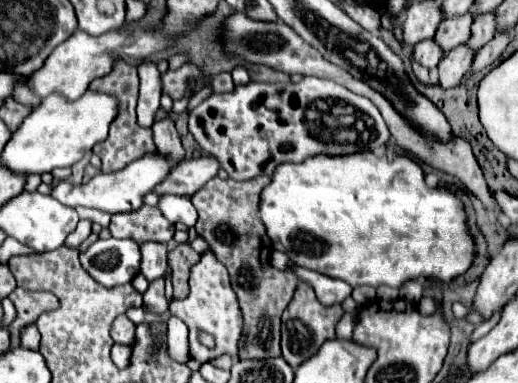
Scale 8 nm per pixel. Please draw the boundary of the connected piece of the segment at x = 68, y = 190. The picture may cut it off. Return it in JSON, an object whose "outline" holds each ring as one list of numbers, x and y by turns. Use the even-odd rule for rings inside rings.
{"outline":[[159,152,143,156,135,162,131,162,127,168,123,168,121,172,111,172,111,174,97,174,93,176,89,182,83,184,71,184,67,180,59,182,57,186,53,186,51,196,71,208,77,206,85,206,85,208,97,208,103,210,107,214,121,214,121,212,133,212,137,208,143,206,143,194,151,192,161,180,165,180,165,172,169,172,173,168,173,162,161,158]]}

